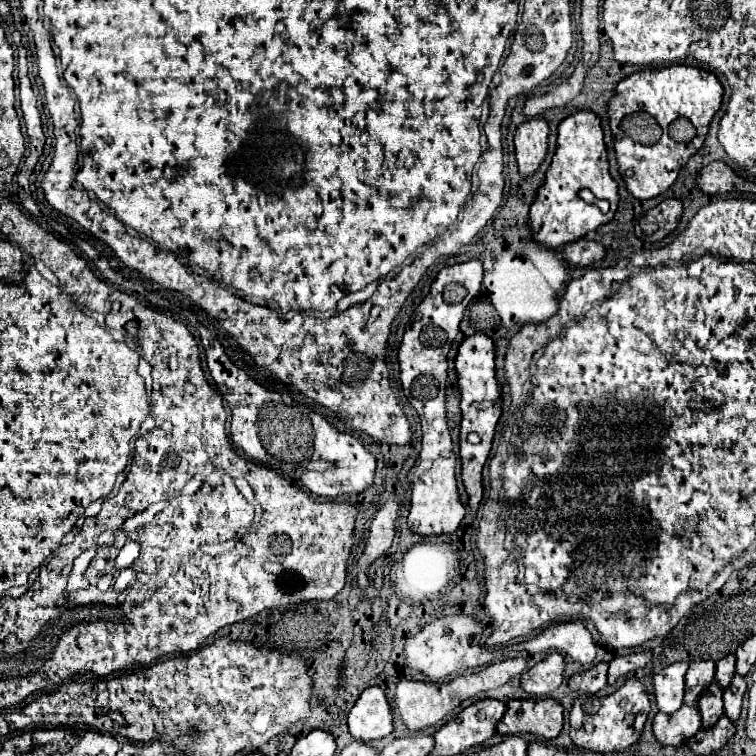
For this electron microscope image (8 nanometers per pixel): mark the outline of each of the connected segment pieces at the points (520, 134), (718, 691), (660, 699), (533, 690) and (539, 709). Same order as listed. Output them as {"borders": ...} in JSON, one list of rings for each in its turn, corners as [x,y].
{"borders":[[[[532,118],[518,126],[514,134],[516,146],[516,162],[520,176],[530,176],[536,172],[540,162],[546,156],[548,140],[548,122],[544,118]]],[[[710,684],[708,690],[704,690],[704,694],[698,700],[698,710],[702,716],[702,726],[710,728],[718,722],[718,718],[724,714],[722,710],[722,688],[718,684]]],[[[676,662],[660,670],[652,684],[654,684],[654,696],[656,706],[660,712],[676,712],[682,706],[684,696],[684,674],[688,670],[686,662]]],[[[554,652],[520,676],[520,686],[532,696],[546,696],[562,684],[564,658]]],[[[510,700],[504,718],[498,722],[498,734],[536,734],[556,738],[562,730],[562,706],[548,700]]]]}

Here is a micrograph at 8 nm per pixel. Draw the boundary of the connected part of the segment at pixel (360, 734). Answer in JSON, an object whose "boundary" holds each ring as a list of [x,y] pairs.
{"boundary":[[[378,686],[366,688],[348,714],[348,730],[360,742],[386,738],[392,728],[392,710]]]}

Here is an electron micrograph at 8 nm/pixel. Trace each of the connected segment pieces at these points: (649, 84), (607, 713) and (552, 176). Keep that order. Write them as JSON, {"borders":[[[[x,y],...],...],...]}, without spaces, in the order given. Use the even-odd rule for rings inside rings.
{"borders":[[[[678,64],[634,72],[616,84],[608,100],[608,124],[614,132],[618,170],[626,182],[626,190],[636,200],[650,200],[674,184],[682,160],[702,146],[708,124],[720,108],[722,94],[722,84],[712,72]],[[620,102],[638,102],[640,108],[620,120]],[[628,170],[632,170],[632,176],[628,176]]],[[[628,680],[622,688],[604,698],[582,694],[576,698],[570,710],[570,738],[578,748],[584,750],[602,754],[622,752],[640,738],[648,712],[650,712],[650,700],[644,686],[638,680]],[[582,700],[590,700],[590,712],[584,712]]],[[[580,110],[564,118],[558,126],[558,142],[556,152],[546,170],[544,184],[538,188],[534,202],[530,204],[528,224],[532,238],[548,248],[560,248],[568,242],[576,242],[584,238],[588,232],[596,230],[600,224],[612,220],[616,204],[618,204],[618,188],[608,172],[608,156],[604,146],[604,134],[600,126],[600,118],[588,110]],[[580,188],[590,188],[594,196],[610,202],[610,212],[602,214],[592,204],[586,204],[576,194]]]]}

